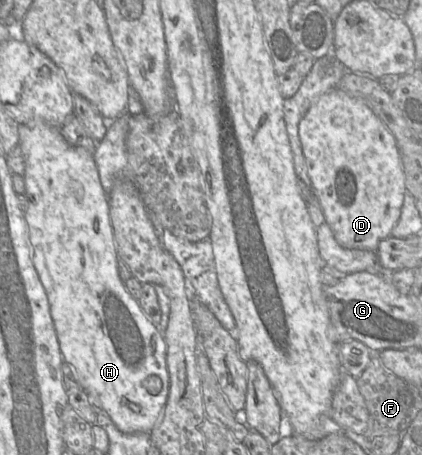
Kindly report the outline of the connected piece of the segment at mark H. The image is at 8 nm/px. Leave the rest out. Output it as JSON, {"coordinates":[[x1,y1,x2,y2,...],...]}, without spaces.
{"coordinates":[[26,123,18,125,19,147,22,150,25,170,25,195,29,198,24,217,29,229,29,240,32,247,32,261,39,279,45,289,54,321,60,351,64,362,71,365,78,373,83,388,98,400,103,411,121,432,149,433,156,425,167,401,169,393,169,374,166,365,166,343,156,326,145,316,136,299,125,288,118,271,118,255,115,247,113,228,110,220,108,194,100,182,93,153,84,148,70,145,60,132,60,128,47,123]]}

